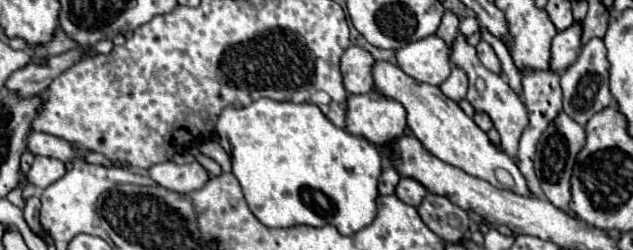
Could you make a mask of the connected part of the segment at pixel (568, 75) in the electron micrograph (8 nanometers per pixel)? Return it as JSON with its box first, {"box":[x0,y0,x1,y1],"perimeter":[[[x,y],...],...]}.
{"box":[562,39,612,125],"perimeter":[[[590,39],[590,43],[582,49],[576,63],[570,65],[562,75],[562,91],[564,91],[564,113],[570,115],[580,125],[586,125],[588,119],[606,109],[612,103],[608,89],[608,61],[606,47],[602,39]]]}

